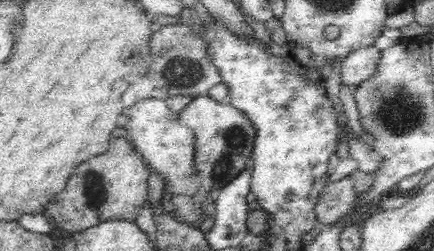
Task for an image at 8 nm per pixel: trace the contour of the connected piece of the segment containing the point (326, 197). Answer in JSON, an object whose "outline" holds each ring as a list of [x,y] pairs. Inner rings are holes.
{"outline":[[[348,177],[325,186],[314,207],[319,223],[331,225],[341,221],[341,217],[349,213],[349,207],[357,201],[358,195],[353,185],[354,179]]]}

